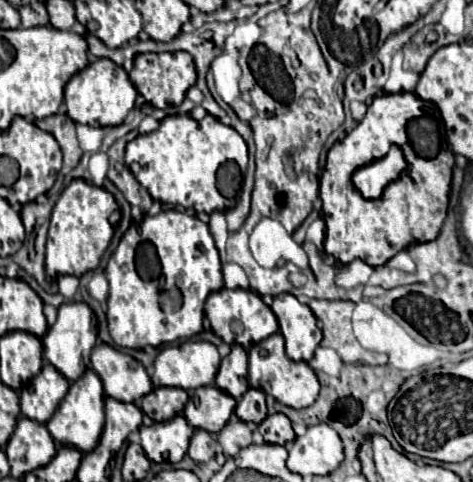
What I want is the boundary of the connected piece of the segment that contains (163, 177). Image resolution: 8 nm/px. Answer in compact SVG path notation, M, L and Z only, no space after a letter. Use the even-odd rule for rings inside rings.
M190 113L168 115L152 133L138 135L126 145L126 163L140 163L138 181L154 199L166 205L176 205L194 211L222 211L234 205L232 199L220 195L216 187L216 171L226 161L236 161L244 171L248 163L246 141L228 125L220 123L210 113L196 121Z

